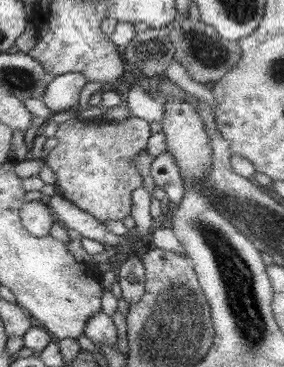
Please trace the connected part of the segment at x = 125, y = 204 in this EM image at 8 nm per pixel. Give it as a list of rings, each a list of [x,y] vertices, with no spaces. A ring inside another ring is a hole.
[[[129,116],[121,121],[98,119],[80,123],[61,123],[55,133],[57,145],[45,158],[45,164],[51,169],[57,182],[49,193],[55,193],[76,205],[81,211],[89,213],[100,222],[105,220],[122,220],[130,215],[131,192],[141,185],[141,176],[133,166],[133,159],[145,151],[145,143],[149,139],[149,127],[143,119]]]

